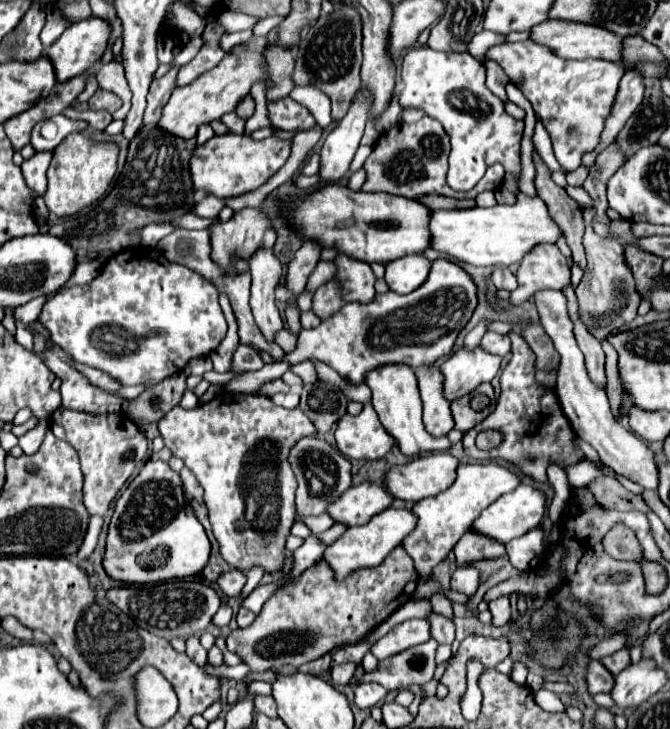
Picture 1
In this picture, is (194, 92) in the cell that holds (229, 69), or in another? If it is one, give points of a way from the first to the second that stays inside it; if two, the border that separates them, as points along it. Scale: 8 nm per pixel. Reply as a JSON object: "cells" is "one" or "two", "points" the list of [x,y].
{"cells":"one","points":[[215,87]]}

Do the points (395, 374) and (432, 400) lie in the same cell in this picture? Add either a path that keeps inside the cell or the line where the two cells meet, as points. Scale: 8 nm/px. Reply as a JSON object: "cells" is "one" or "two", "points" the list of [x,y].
{"cells":"two","points":[[414,370],[414,376],[417,378],[418,383],[418,392],[420,393],[422,401],[422,420],[425,429],[434,436],[447,436]]}

